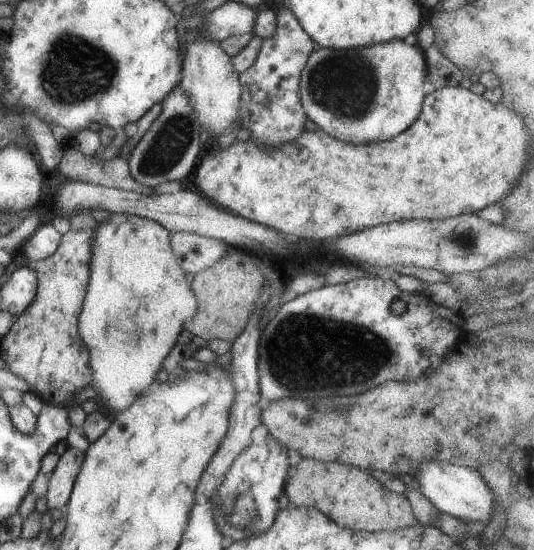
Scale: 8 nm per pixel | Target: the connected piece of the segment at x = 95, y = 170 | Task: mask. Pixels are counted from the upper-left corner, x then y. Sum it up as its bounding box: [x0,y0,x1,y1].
[55,146,153,194]

